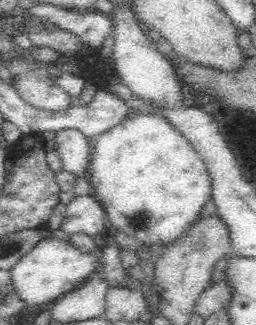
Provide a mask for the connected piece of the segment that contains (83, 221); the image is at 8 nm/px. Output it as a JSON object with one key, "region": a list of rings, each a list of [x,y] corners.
{"region":[[[92,192],[88,196],[75,196],[69,202],[60,229],[67,235],[83,232],[96,236],[104,228],[106,219],[103,204]]]}

